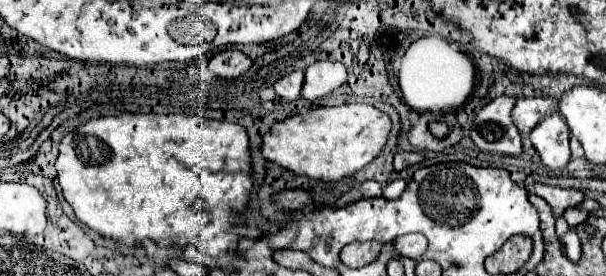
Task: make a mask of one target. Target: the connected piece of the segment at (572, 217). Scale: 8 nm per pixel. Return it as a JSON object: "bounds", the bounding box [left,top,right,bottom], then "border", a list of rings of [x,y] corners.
{"bounds":[563,207,587,227],"border":[[[573,207],[573,209],[567,209],[563,217],[567,219],[567,223],[571,227],[575,227],[575,225],[579,225],[579,223],[583,223],[587,219],[587,211],[583,211],[581,207]]]}

